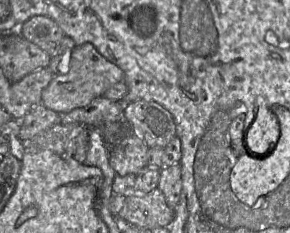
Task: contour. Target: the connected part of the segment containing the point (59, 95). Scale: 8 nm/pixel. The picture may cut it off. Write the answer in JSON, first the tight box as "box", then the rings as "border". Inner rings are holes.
{"box":[40,43,124,115],"border":[[[85,43],[72,50],[69,71],[64,75],[55,75],[52,78],[42,92],[40,104],[63,115],[88,105],[95,98],[103,96],[111,86],[123,81],[123,79],[124,73],[120,68],[105,59],[92,44]]]}

